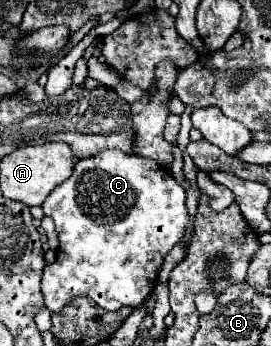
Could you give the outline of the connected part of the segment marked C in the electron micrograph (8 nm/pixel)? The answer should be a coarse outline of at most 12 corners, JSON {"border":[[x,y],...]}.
{"border":[[150,158],[76,160],[44,200],[46,308],[138,308],[190,224]]}

